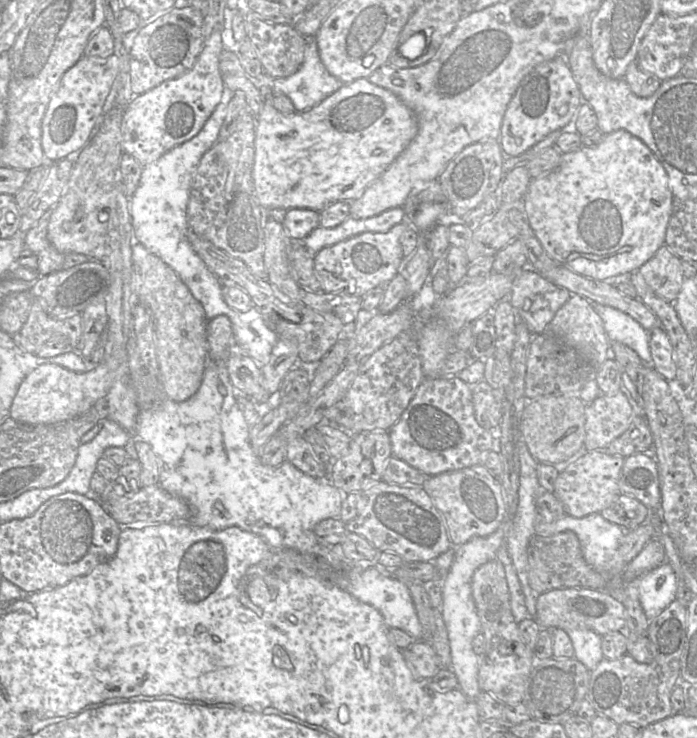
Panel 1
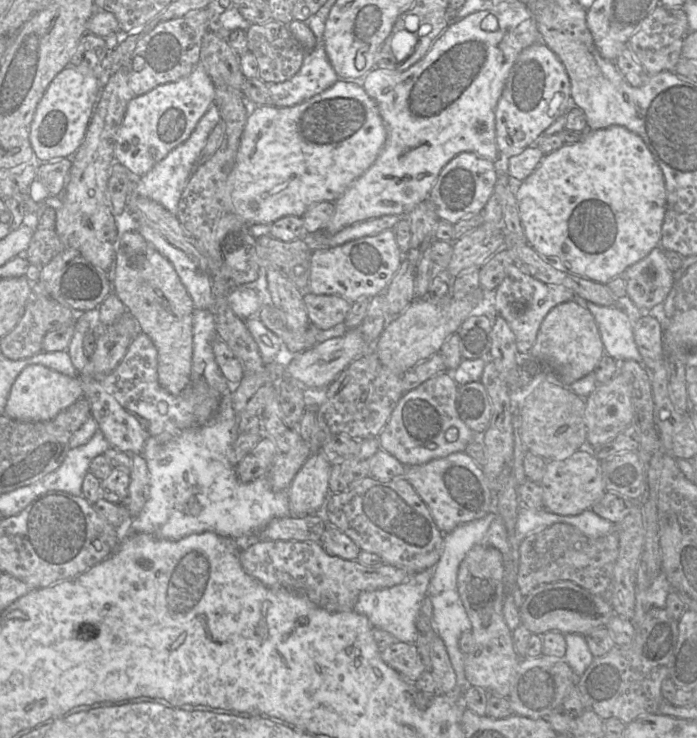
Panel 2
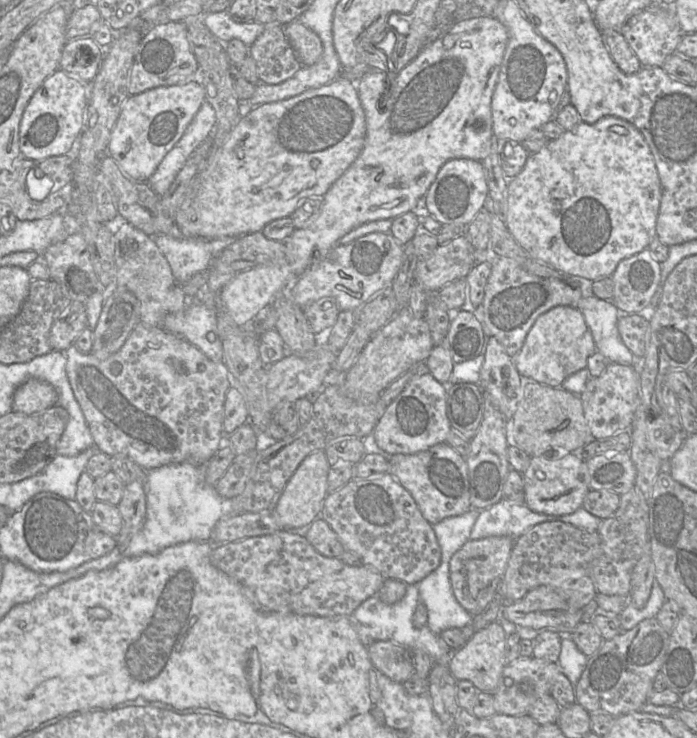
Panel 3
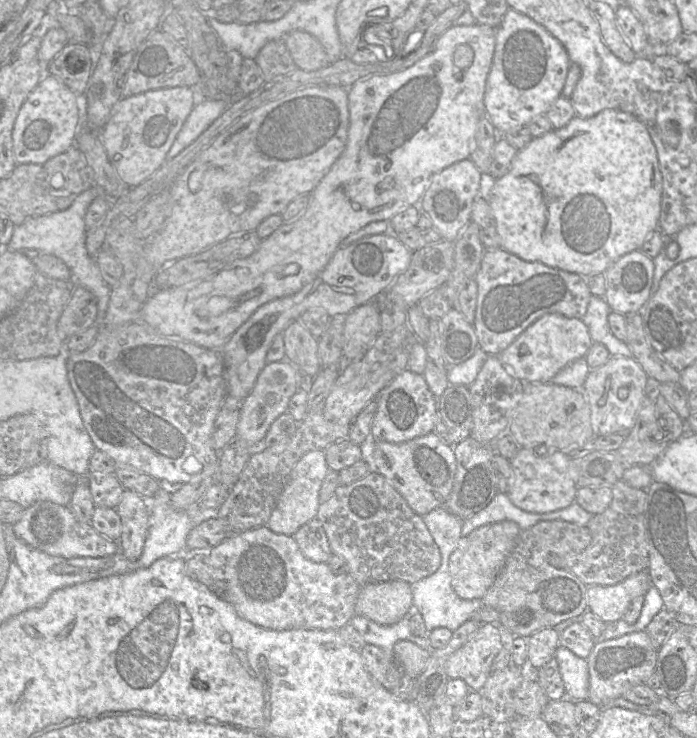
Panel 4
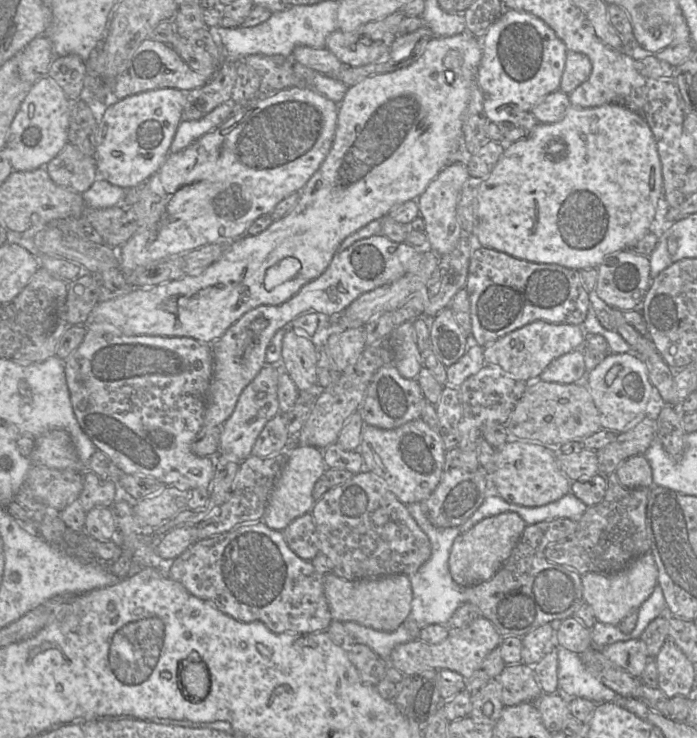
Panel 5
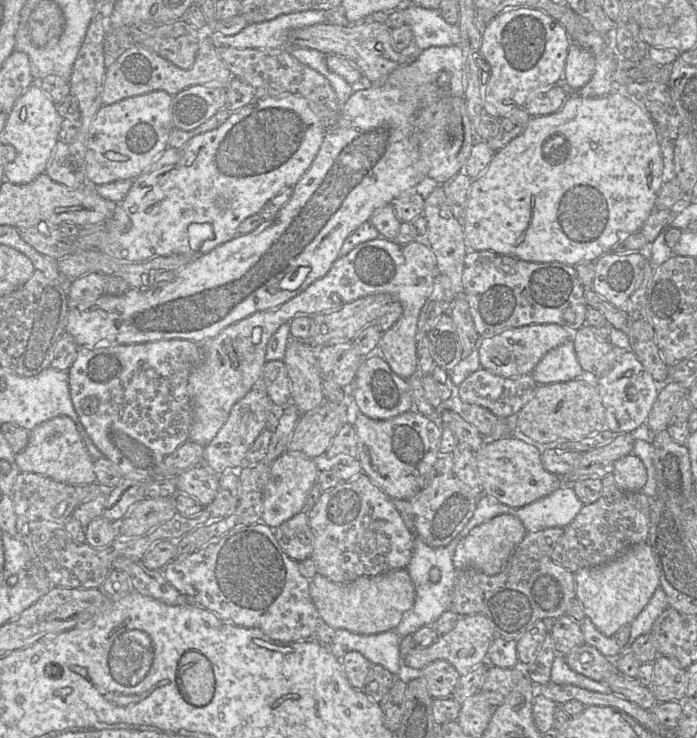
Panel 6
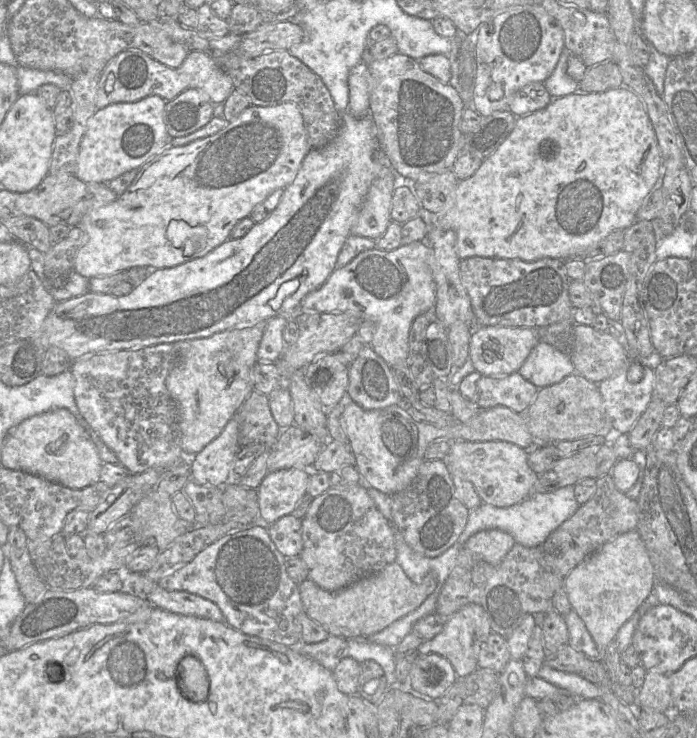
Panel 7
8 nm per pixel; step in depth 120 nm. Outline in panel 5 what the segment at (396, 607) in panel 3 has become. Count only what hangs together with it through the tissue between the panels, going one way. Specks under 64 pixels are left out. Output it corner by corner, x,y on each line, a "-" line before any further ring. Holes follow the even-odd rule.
343,622
350,638
350,646
366,645
383,660
389,661
393,648
413,640
406,627
402,624
394,631
379,631
356,622

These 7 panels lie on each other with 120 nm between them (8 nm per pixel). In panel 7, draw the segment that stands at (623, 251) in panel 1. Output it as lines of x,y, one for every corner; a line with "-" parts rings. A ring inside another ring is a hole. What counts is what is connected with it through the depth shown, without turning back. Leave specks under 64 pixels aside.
625,86
595,93
577,91
573,94
554,98
543,109
516,118
514,129
497,150
482,162
474,175
459,181
453,205
445,212
433,214
433,225
455,232
456,252
460,260
480,256
523,261
537,261
544,258
566,261
573,258
578,252
596,245
613,231
625,230
636,221
636,212
641,207
643,200
652,191
659,177
661,156
646,107
635,92

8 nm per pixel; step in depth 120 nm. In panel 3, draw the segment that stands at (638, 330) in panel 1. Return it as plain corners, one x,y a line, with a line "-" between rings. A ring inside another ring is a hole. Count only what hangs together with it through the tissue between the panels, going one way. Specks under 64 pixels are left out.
586,291
577,309
582,312
585,322
593,336
596,351
610,363
636,365
637,359
622,341
617,323
621,312
612,301
602,300

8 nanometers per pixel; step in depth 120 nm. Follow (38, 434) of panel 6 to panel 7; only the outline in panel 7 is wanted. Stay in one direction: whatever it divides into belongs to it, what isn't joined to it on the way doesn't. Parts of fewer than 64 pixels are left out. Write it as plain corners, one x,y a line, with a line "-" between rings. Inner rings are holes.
58,408
29,417
11,429
2,447
1,464
4,468
22,470
67,488
83,489
101,481
103,461
74,415
65,408

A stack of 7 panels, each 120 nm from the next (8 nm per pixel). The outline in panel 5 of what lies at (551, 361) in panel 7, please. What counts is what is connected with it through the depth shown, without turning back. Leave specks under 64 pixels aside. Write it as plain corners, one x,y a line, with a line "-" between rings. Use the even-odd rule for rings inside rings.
575,349
553,360
538,379
561,384
579,383
590,369
583,350

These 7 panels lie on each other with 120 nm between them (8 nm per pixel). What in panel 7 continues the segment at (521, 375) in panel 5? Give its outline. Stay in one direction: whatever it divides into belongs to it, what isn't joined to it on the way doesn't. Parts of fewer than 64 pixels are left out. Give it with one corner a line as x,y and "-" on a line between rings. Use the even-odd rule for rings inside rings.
478,326
470,338
469,358
475,371
484,376
502,378
518,372
532,349
540,342
537,328

